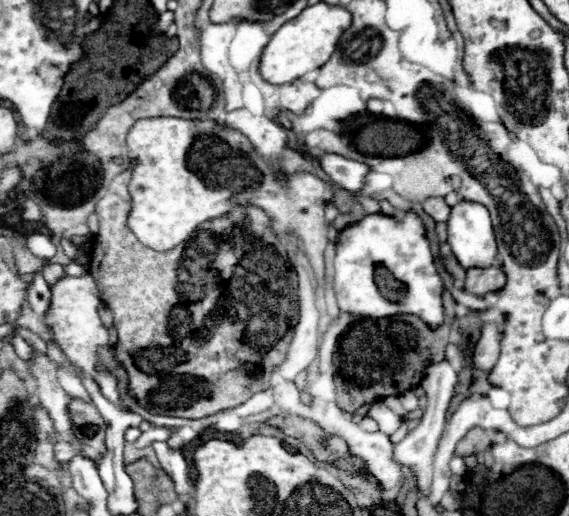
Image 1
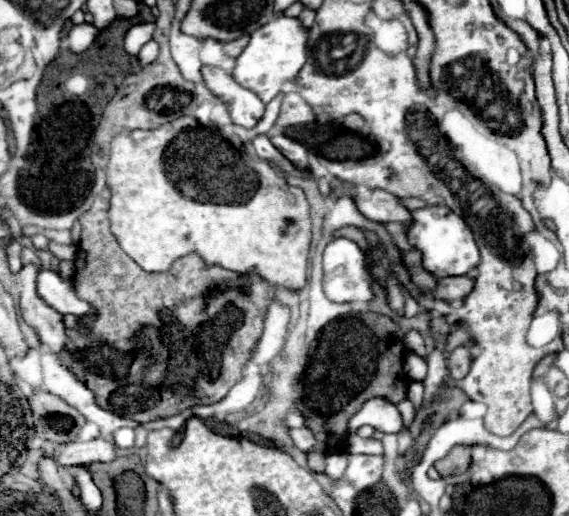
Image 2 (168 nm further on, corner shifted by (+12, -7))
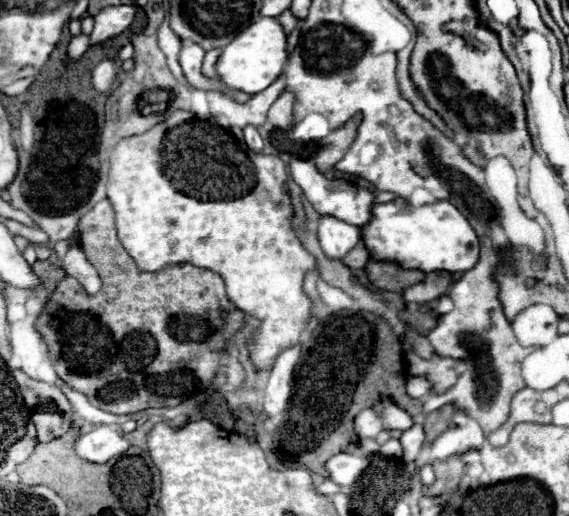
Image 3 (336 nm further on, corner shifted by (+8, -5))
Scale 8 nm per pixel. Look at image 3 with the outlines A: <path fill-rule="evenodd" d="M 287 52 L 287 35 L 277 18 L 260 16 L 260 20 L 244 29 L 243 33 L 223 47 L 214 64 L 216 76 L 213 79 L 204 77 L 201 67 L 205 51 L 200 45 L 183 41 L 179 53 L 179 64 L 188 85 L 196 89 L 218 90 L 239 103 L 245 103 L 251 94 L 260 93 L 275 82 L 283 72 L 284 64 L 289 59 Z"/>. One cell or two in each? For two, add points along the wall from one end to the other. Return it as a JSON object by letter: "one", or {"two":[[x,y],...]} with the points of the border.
{"A":{"two":[[216,75],[229,88],[250,94]]}}

